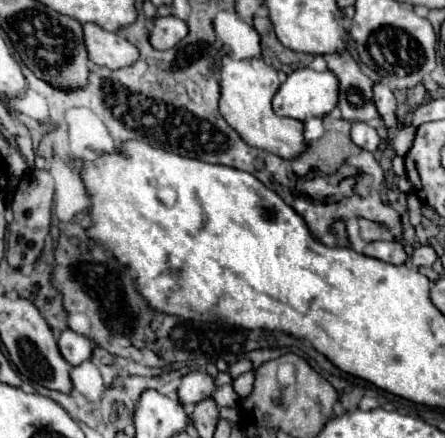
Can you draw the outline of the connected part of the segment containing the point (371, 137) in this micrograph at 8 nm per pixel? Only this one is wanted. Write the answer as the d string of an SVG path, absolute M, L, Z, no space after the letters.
M364 121L352 123L352 141L366 151L374 151L380 145L380 137L378 137L376 129Z

